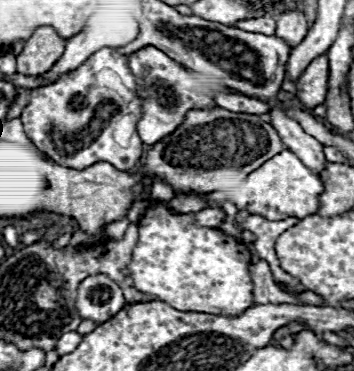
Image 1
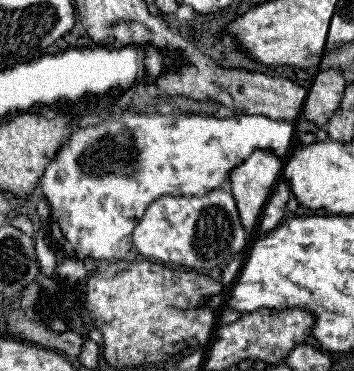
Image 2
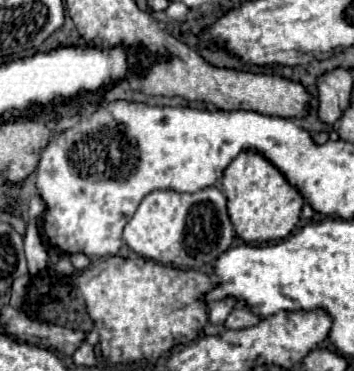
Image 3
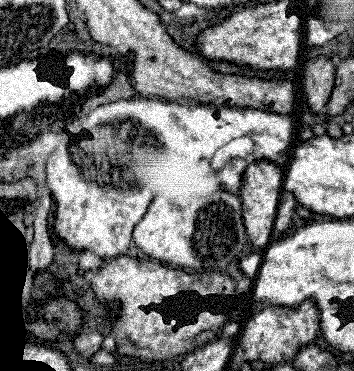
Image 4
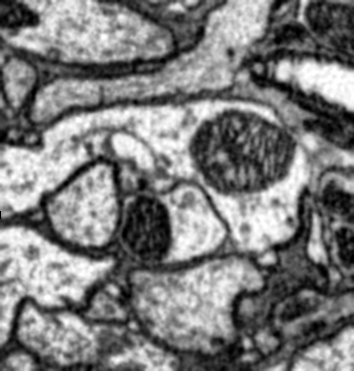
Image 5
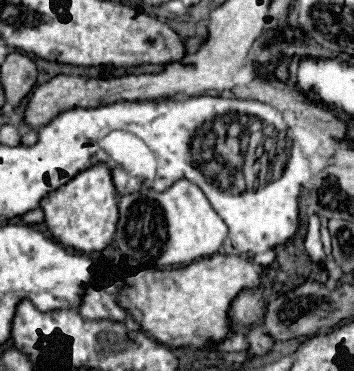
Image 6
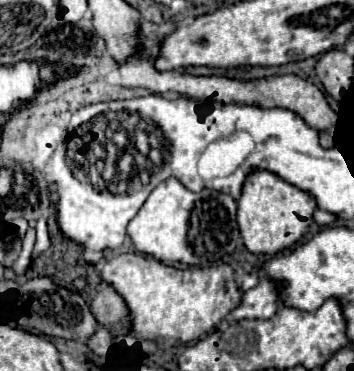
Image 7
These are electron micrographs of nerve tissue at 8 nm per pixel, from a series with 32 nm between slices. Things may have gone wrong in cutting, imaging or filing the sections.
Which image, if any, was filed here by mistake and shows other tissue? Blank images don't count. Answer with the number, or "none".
1

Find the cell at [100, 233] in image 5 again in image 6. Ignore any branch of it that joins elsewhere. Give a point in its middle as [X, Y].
[83, 215]

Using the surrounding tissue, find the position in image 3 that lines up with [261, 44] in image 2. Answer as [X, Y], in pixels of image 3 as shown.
[254, 42]

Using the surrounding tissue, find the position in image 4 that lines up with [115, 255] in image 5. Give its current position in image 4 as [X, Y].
[249, 258]

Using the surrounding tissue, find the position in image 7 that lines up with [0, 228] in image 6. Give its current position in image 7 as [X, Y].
[353, 228]

